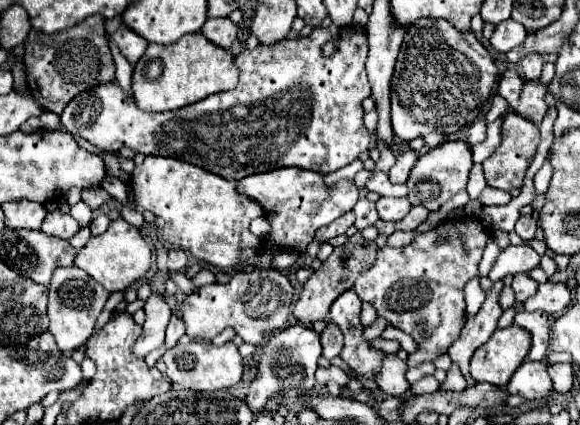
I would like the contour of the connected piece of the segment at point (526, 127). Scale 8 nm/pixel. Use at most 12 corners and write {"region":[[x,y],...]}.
{"region":[[516,112],[502,116],[502,142],[482,162],[486,184],[520,188],[540,132]]}

